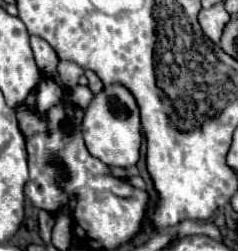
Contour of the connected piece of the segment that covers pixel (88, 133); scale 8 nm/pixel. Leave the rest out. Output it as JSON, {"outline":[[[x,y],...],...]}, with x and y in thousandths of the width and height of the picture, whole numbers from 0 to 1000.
{"outline":[[[450,339],[366,426],[340,482],[340,538],[366,602],[450,665],[559,665],[584,641],[592,586],[592,482],[559,378],[517,339]]]}

